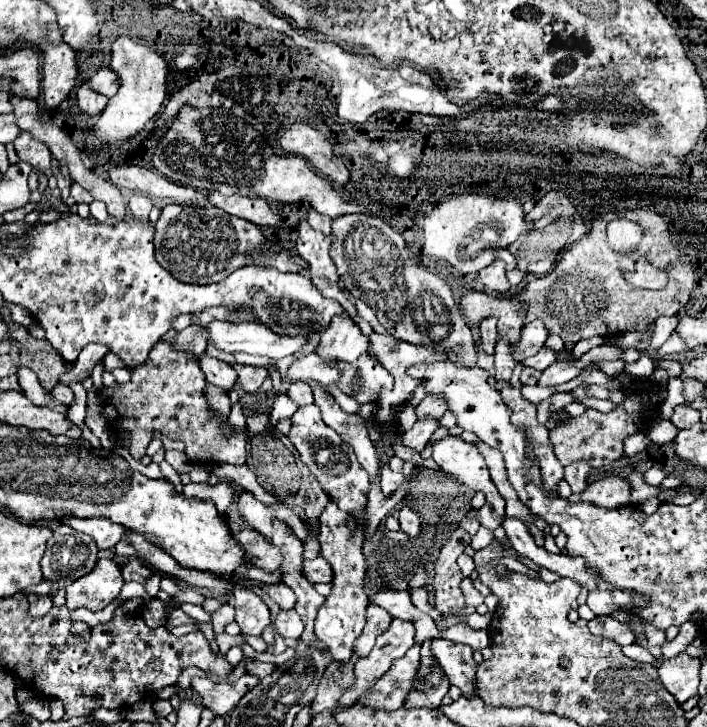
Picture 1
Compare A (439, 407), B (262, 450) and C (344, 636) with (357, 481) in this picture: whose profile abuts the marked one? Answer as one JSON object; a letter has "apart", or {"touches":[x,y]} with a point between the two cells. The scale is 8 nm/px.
{"A":"apart","B":{"touches":[307,466]},"C":{"touches":[340,508]}}

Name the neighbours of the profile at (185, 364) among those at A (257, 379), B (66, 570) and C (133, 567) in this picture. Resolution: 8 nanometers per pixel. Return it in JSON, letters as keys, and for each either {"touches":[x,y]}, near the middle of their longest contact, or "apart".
{"A":"apart","B":"apart","C":"apart"}

